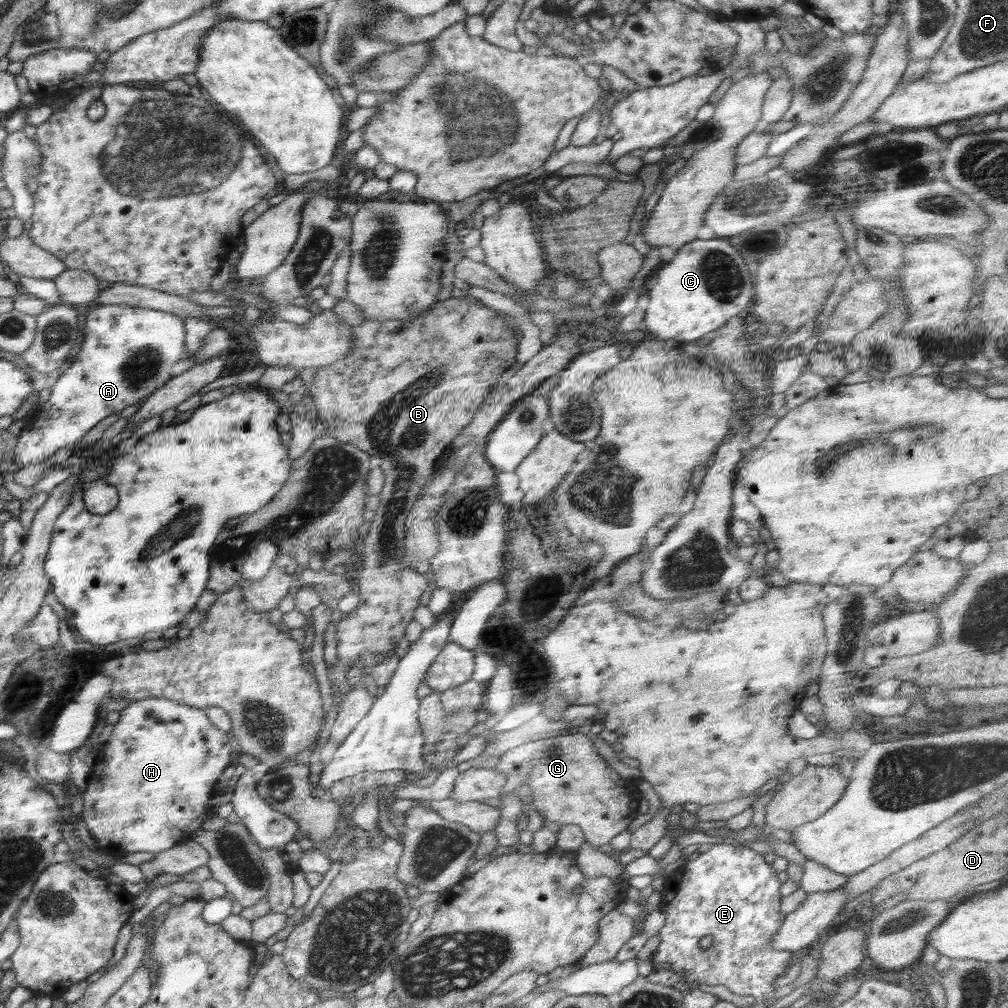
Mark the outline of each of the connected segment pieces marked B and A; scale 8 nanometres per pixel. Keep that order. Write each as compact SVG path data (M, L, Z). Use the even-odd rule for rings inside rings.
M452 297L442 302L436 302L428 312L420 312L417 318L409 320L366 319L360 325L352 327L351 350L344 355L344 359L340 359L330 365L308 367L299 371L297 377L302 379L302 391L310 396L311 408L314 409L321 421L326 425L326 434L334 437L336 441L355 444L360 450L367 452L370 456L378 455L383 457L379 467L384 471L385 483L380 493L380 504L371 520L371 526L364 542L362 572L355 574L358 579L357 590L360 591L360 600L358 601L358 607L351 614L343 616L336 625L336 658L340 662L344 662L346 670L360 666L360 668L364 668L364 670L369 672L374 666L377 667L382 660L386 660L388 656L394 653L396 644L405 638L408 624L414 621L414 611L418 608L418 601L423 592L428 589L427 583L430 581L430 578L429 575L418 573L415 569L411 569L403 564L403 559L406 555L404 538L406 536L406 525L404 525L404 520L406 520L408 512L412 510L413 504L426 483L428 476L434 472L438 459L445 454L448 444L462 432L462 428L470 424L470 420L474 418L476 410L483 403L484 398L488 396L491 388L497 384L502 373L515 363L518 343L518 336L514 334L513 328L500 315L496 314L496 310L484 306L482 302L479 302L474 297L462 298L462 300Z
M127 304L99 305L86 315L86 326L84 332L82 348L80 348L80 352L72 358L72 365L59 376L57 381L52 381L49 385L45 386L45 393L41 405L38 407L36 412L28 417L27 426L18 437L14 450L14 461L20 466L20 468L25 467L26 465L36 465L37 463L42 463L46 459L50 459L51 456L61 448L74 446L78 443L86 432L92 430L100 420L104 420L104 418L111 414L120 414L120 412L122 412L122 410L127 406L142 403L144 399L148 398L148 396L150 396L154 391L159 390L161 386L164 386L175 375L179 367L179 362L186 353L185 320L171 312L142 308L139 306L130 306Z

